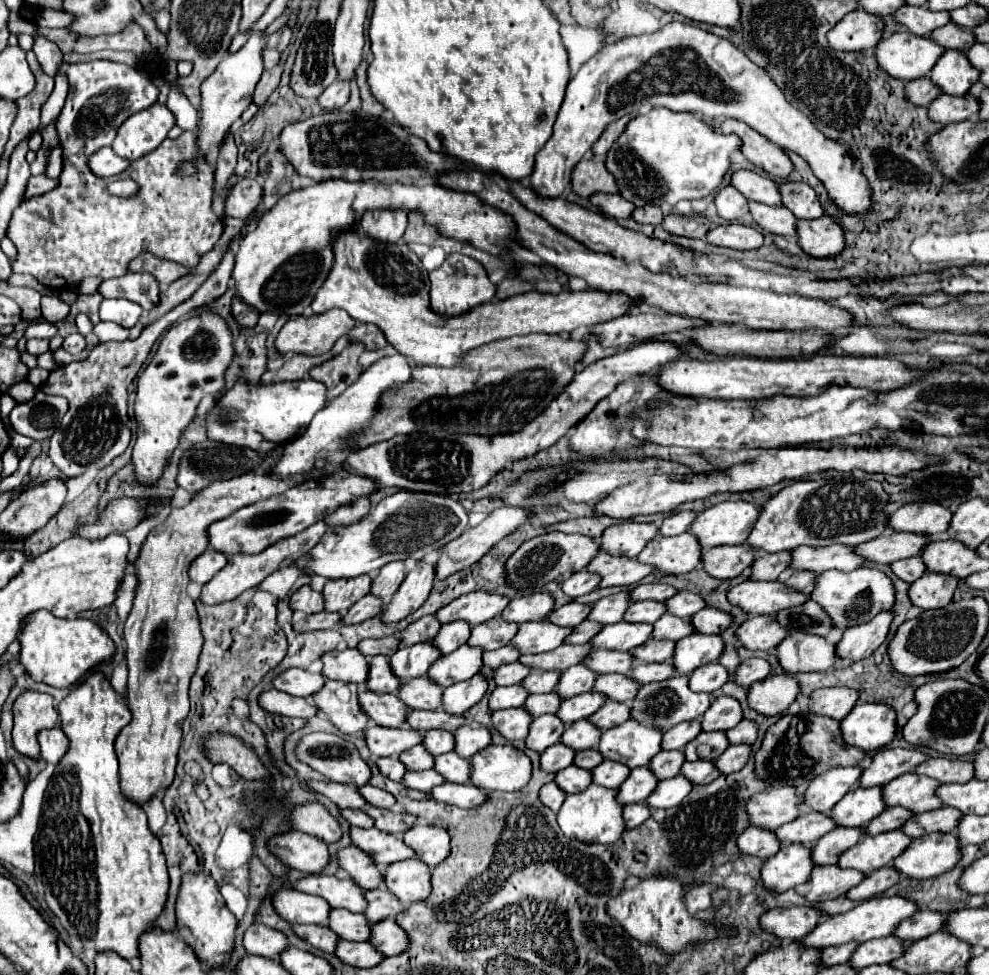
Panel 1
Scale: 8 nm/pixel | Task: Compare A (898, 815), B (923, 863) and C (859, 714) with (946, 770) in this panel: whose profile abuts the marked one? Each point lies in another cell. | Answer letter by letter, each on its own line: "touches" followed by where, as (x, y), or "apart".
A: apart
B: apart
C: apart

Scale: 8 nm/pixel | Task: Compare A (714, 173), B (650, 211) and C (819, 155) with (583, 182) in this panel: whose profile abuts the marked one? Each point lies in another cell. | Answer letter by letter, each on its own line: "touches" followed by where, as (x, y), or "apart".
A: touches (611, 174)
B: apart
C: touches (572, 171)

